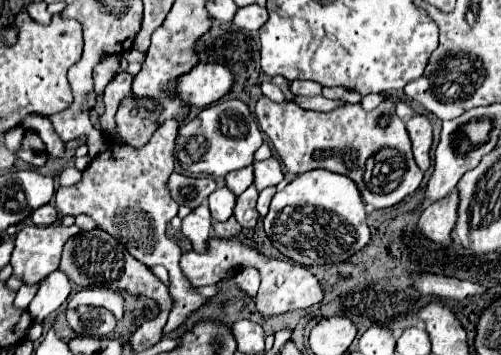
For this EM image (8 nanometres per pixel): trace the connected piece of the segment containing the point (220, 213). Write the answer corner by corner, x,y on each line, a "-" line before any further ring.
227,186
215,190
215,192
209,196
209,208
211,208
213,220
217,220
217,222
229,220
229,218
233,216
235,198
237,198
237,196
235,196

